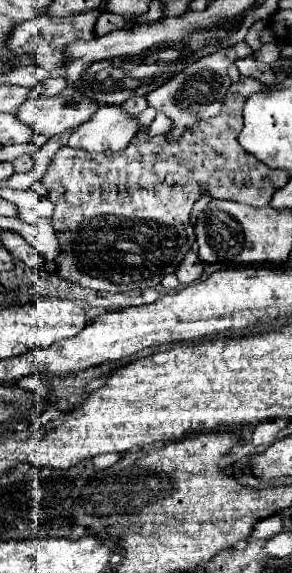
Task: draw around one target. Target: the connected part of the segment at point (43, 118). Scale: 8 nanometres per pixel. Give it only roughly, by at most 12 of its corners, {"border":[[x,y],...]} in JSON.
{"border":[[74,86],[30,98],[20,118],[48,138],[72,132],[100,108]]}

